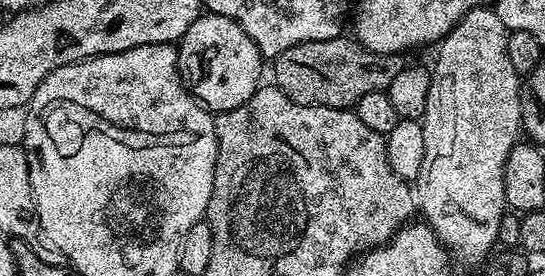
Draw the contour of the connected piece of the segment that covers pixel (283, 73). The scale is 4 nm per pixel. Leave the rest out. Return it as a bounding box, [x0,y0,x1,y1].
[272,37,407,108]

